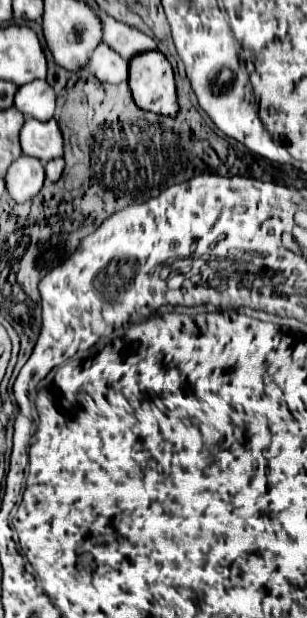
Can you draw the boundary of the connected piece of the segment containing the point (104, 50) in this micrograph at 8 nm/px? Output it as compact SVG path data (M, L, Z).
M102 44L98 46L90 60L88 60L88 70L102 82L112 82L118 84L128 78L128 62L120 58L110 46Z

